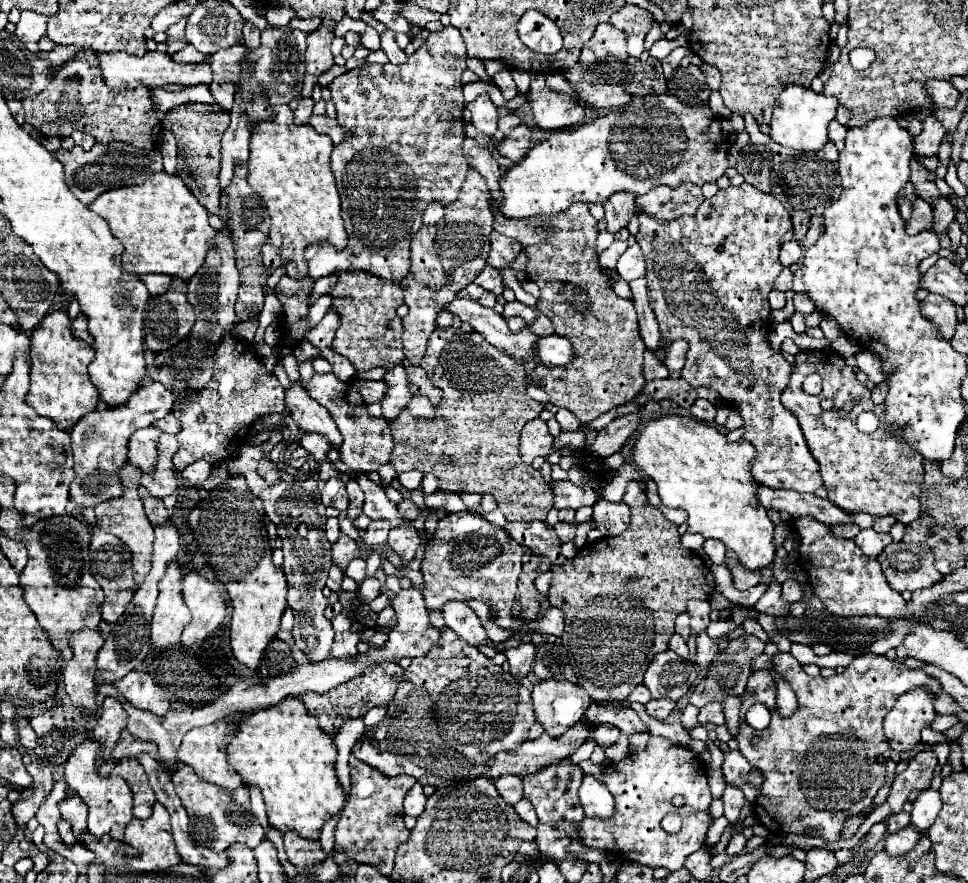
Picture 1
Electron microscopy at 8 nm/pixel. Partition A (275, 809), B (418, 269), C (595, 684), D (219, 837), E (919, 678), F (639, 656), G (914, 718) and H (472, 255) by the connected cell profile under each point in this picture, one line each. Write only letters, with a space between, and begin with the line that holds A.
A
B H
C F
D
E
G

